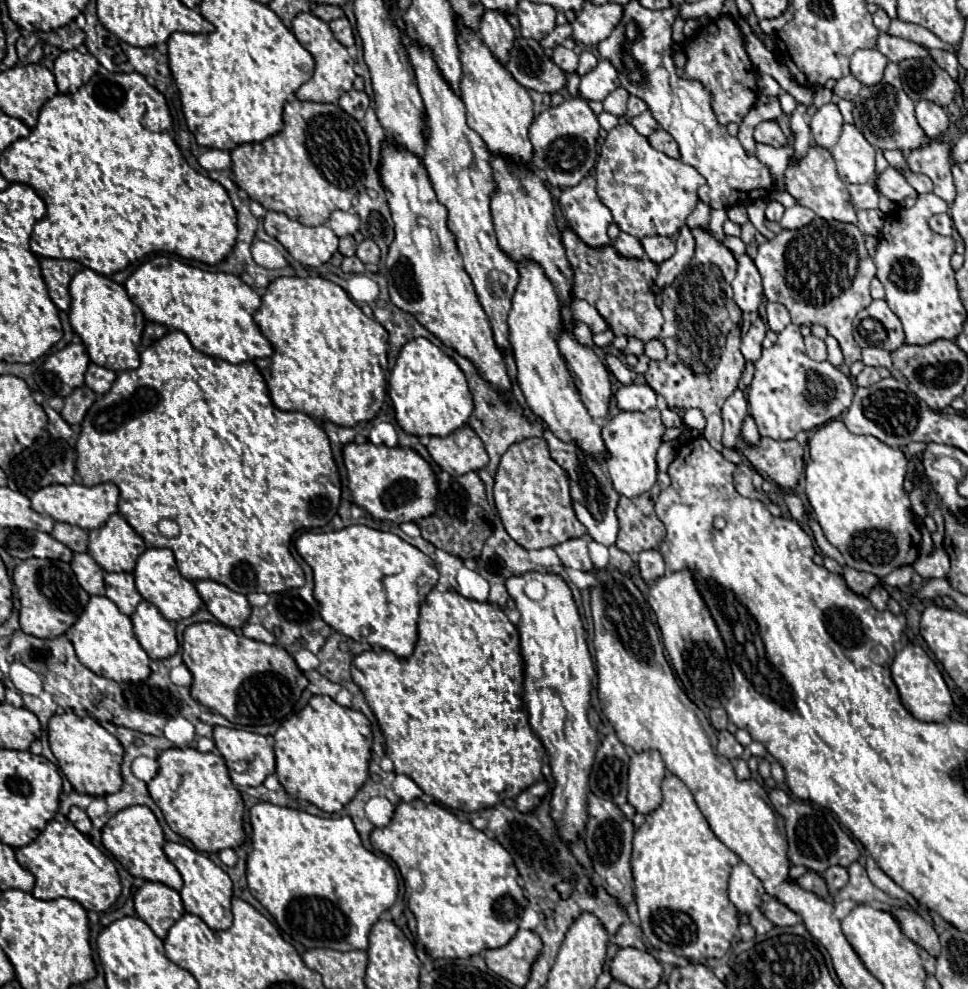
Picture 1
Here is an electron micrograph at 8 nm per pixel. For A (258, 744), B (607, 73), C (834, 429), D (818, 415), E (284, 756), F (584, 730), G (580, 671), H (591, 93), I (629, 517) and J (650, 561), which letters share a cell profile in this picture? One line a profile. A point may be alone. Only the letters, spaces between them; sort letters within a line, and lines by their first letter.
A
B H
C
D
E
F G
I
J

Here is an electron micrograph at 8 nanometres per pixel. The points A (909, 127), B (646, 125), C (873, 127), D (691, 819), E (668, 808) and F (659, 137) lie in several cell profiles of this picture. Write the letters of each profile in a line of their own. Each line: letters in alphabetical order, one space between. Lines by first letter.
A C
B
D E
F

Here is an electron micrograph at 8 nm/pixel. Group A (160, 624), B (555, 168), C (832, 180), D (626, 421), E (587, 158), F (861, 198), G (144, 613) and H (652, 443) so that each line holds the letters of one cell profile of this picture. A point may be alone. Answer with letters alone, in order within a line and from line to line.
A G
B E
C
D H
F

